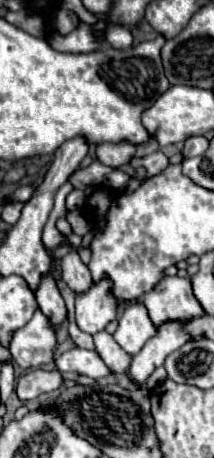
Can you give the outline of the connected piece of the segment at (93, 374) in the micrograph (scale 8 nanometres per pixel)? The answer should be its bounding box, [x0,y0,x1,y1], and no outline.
[54,348,108,378]

